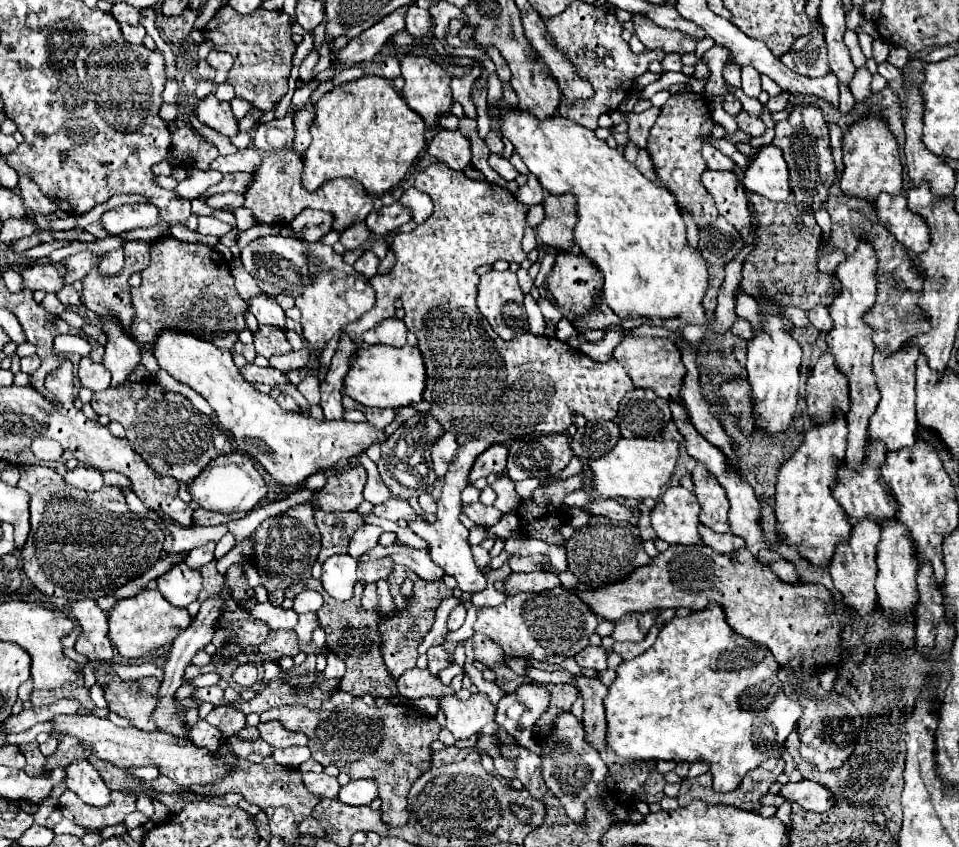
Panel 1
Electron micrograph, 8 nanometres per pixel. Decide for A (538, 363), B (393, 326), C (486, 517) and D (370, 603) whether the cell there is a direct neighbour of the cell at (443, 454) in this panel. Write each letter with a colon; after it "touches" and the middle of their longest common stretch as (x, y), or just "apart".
A: touches (454, 454)
B: apart
C: apart
D: apart

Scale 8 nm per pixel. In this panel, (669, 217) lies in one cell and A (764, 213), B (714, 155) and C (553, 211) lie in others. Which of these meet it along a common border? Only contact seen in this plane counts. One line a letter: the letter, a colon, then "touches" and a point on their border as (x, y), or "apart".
A: apart
B: apart
C: touches (575, 211)

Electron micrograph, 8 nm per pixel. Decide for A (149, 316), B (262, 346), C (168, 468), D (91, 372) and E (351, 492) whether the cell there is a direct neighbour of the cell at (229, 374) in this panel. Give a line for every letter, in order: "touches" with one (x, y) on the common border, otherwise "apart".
A: touches (192, 335)
B: apart
C: touches (229, 434)
D: apart
E: touches (340, 462)

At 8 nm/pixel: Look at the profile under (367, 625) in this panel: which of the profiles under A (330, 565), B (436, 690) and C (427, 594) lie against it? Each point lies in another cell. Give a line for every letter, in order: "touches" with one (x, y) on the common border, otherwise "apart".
A: touches (336, 598)
B: touches (396, 686)
C: touches (381, 651)

